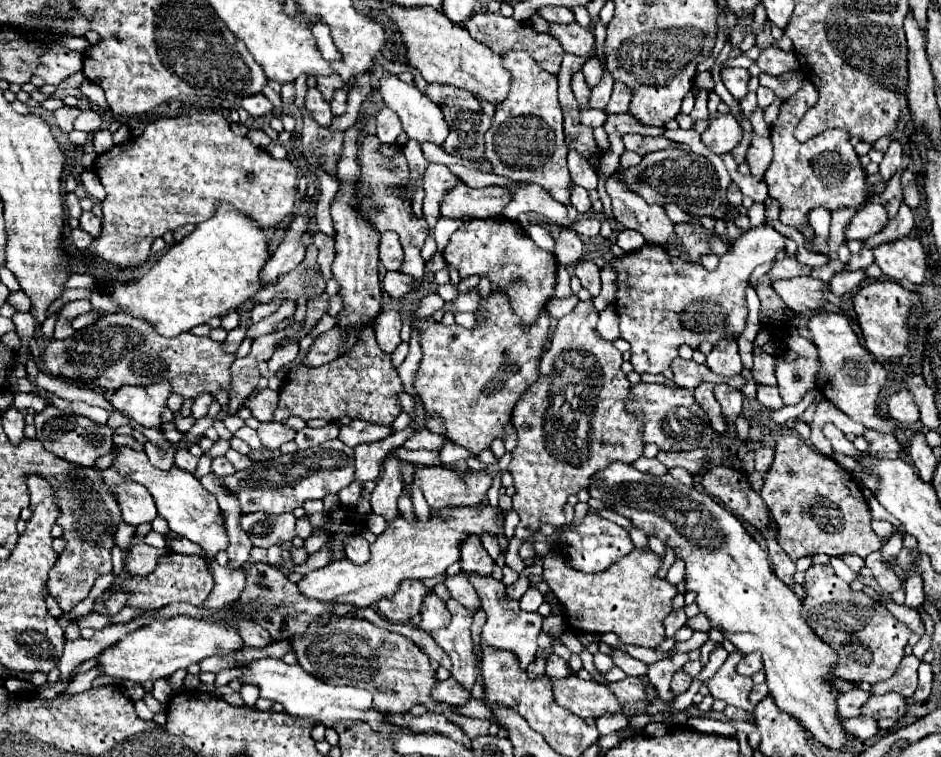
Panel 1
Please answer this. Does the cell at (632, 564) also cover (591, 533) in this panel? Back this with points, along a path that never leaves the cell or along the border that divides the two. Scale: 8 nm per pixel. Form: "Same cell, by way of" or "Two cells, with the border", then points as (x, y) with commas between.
Two cells, with the border (570, 567), (583, 573), (600, 573), (607, 570), (613, 563), (619, 562), (619, 559), (625, 558), (625, 555), (630, 555), (634, 548)

